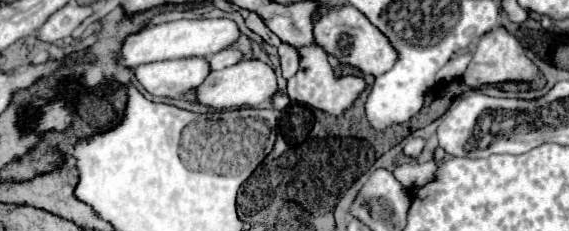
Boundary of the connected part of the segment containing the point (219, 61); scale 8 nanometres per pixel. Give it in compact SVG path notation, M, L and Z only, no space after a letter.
M225 49L225 51L219 51L219 53L211 55L211 57L209 57L209 65L211 65L213 71L215 71L215 69L225 69L225 67L229 67L229 65L239 63L241 57L243 57L243 55L241 55L239 51Z

